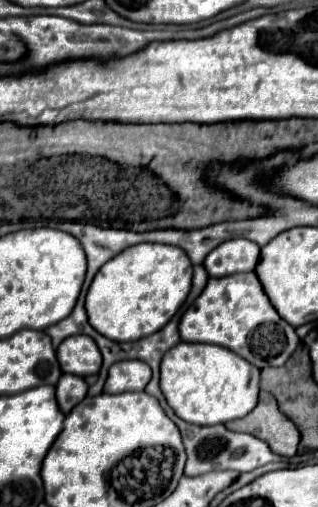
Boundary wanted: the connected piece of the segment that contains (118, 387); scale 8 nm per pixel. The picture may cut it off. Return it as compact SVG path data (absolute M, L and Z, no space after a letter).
M117 361L109 369L105 381L105 393L125 393L125 391L143 391L151 379L149 365L143 361Z

